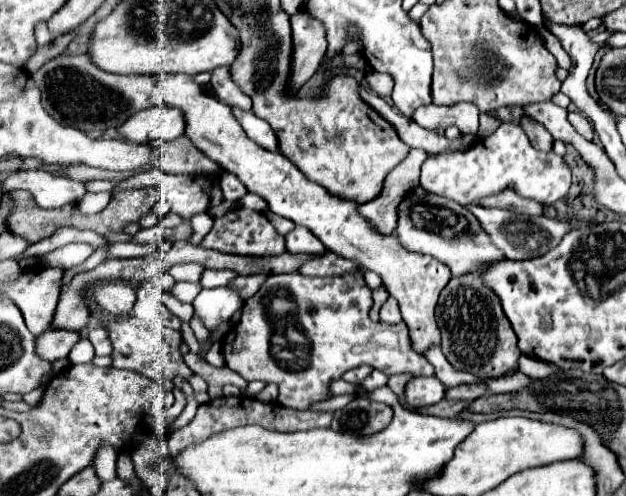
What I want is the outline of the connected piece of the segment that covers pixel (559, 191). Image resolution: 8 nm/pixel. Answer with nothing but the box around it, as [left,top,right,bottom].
[421,122,571,204]

